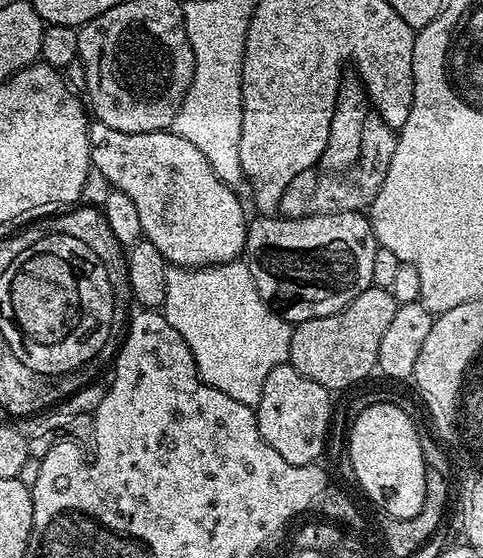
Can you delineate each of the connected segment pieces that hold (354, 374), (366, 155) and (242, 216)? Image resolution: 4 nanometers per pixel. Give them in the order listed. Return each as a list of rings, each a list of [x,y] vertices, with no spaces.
[[[373,286],[362,290],[362,294],[342,306],[342,310],[326,318],[310,318],[295,325],[287,363],[292,364],[298,374],[306,374],[306,378],[329,390],[359,385],[359,380],[377,371],[378,345],[382,343],[382,334],[390,327],[397,307],[389,289]]]
[[[398,134],[392,135],[392,144],[388,148],[368,146],[360,153],[355,167],[348,173],[333,173],[318,168],[307,168],[286,186],[286,191],[280,199],[279,213],[285,219],[298,217],[321,216],[330,213],[348,213],[367,211],[373,198],[381,190],[382,182],[386,180],[386,173],[390,168],[390,161],[397,149]]]
[[[97,120],[89,123],[88,137],[93,167],[102,172],[117,191],[133,199],[141,219],[143,237],[158,247],[167,263],[175,267],[201,268],[233,263],[243,255],[249,225],[244,206],[236,190],[214,174],[210,162],[186,138],[171,130],[130,134]]]

